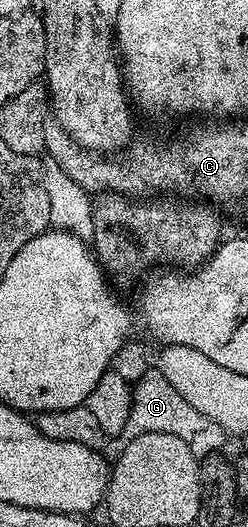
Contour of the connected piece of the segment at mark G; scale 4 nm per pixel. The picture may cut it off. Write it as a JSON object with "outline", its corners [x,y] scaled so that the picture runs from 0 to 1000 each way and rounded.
{"outline":[[[605,698],[573,717],[536,727],[516,797],[508,797],[508,805],[484,822],[431,833],[411,852],[415,867],[444,877],[480,871],[500,850],[532,833],[597,820],[661,820],[669,825],[722,829],[802,873],[847,861],[883,860],[919,835],[919,822],[907,814],[879,801],[823,789],[782,770],[758,767],[750,757],[698,736],[669,715],[653,713],[629,698]]]}

